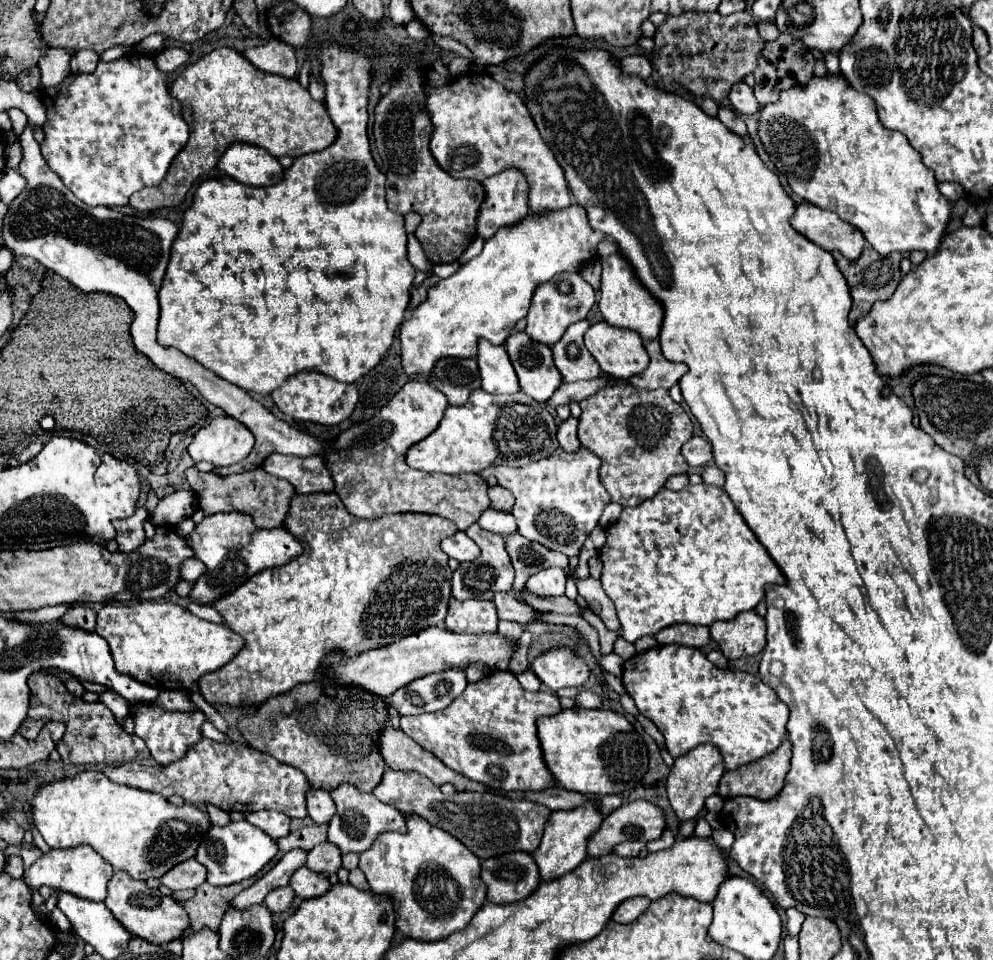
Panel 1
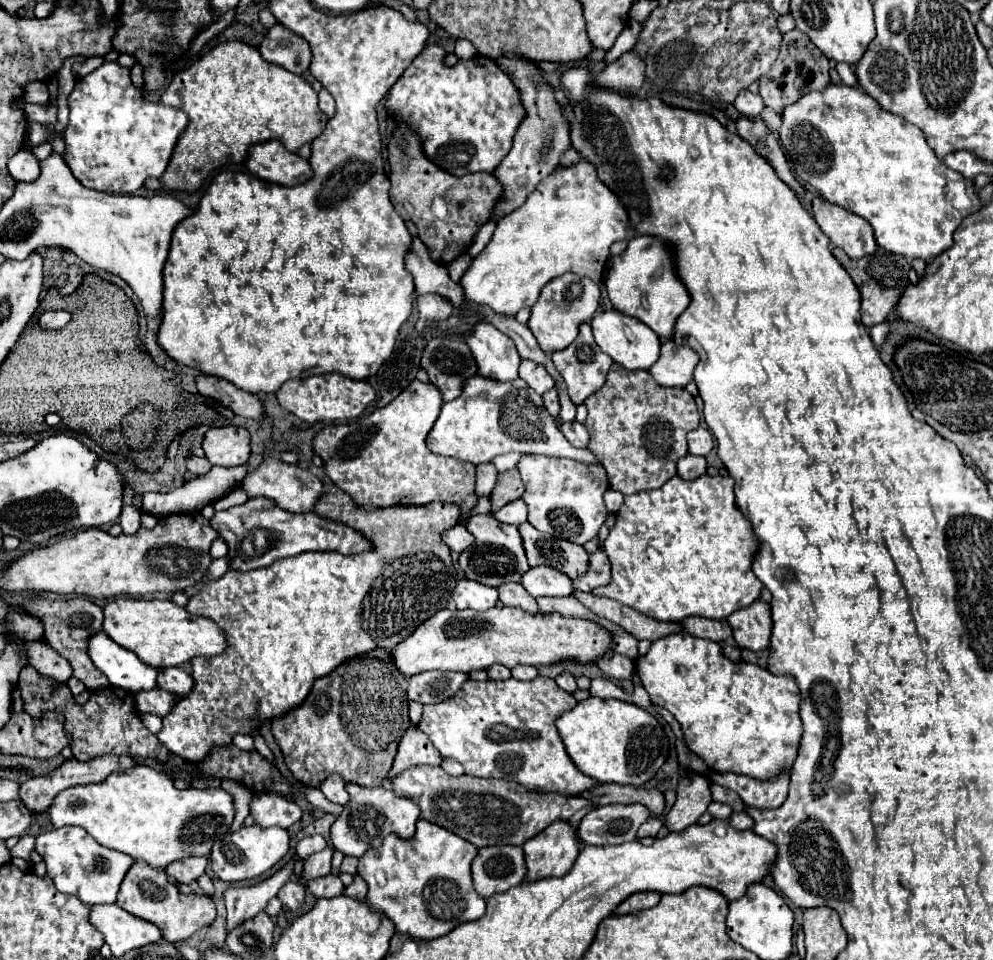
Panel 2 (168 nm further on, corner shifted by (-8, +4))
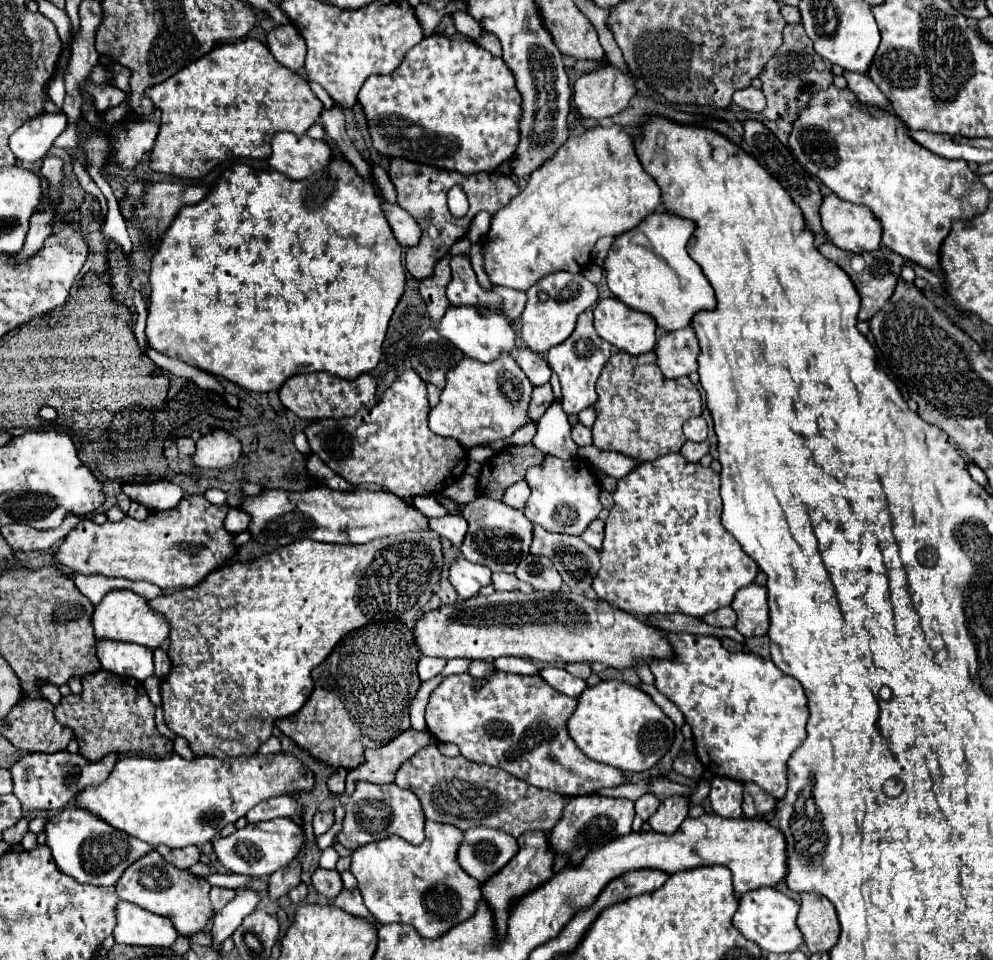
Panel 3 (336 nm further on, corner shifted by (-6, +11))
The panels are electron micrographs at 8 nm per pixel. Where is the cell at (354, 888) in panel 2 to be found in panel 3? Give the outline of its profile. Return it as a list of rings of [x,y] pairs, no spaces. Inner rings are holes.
[[[341,889],[341,893],[335,899],[335,905],[341,907],[343,911],[351,913],[351,915],[359,915],[365,919],[371,919],[371,923],[375,923],[375,919],[371,917],[371,913],[367,913],[367,907],[363,905],[363,897],[359,897],[359,889]]]

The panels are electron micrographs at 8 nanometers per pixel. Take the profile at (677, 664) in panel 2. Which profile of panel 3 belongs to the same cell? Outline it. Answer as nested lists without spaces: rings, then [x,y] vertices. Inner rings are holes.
[[[667,633],[665,637],[671,641],[669,645],[675,655],[671,655],[671,659],[651,659],[649,667],[655,675],[655,687],[681,709],[685,721],[691,725],[699,761],[713,775],[741,783],[753,781],[781,799],[787,789],[787,759],[805,741],[805,725],[809,719],[807,697],[801,683],[777,669],[773,661],[765,661],[755,653],[727,651],[717,635]]]

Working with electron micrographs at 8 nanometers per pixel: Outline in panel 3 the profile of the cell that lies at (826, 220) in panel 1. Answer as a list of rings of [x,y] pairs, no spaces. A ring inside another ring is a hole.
[[[833,193],[823,197],[821,225],[829,239],[843,251],[863,253],[881,245],[881,229],[867,207],[845,203]]]

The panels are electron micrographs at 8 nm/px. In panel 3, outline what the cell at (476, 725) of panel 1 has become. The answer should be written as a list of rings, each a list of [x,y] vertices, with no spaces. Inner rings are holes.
[[[493,671],[485,679],[475,679],[469,673],[445,677],[429,697],[427,705],[427,731],[441,743],[453,743],[459,747],[461,755],[473,763],[485,763],[491,767],[505,769],[507,773],[535,785],[539,789],[565,793],[569,797],[595,793],[603,787],[617,787],[623,783],[623,773],[611,769],[609,765],[595,765],[579,753],[577,745],[567,733],[567,719],[577,707],[577,699],[555,691],[539,673],[535,675],[515,675]]]

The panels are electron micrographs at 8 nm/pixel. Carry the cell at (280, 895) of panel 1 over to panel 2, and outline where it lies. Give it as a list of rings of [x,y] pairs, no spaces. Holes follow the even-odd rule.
[[[295,880],[287,882],[287,884],[279,890],[279,900],[281,900],[287,908],[297,910],[297,908],[303,904],[303,900],[305,900],[305,886],[299,884],[299,882],[295,882]]]

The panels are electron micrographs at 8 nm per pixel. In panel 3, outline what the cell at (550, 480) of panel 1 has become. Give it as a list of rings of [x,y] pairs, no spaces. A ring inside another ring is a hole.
[[[547,455],[541,465],[533,465],[527,469],[525,481],[531,487],[531,495],[527,499],[523,513],[531,523],[537,523],[547,531],[581,535],[603,509],[599,501],[601,485],[589,461],[583,461],[583,459],[563,461],[559,457]]]

